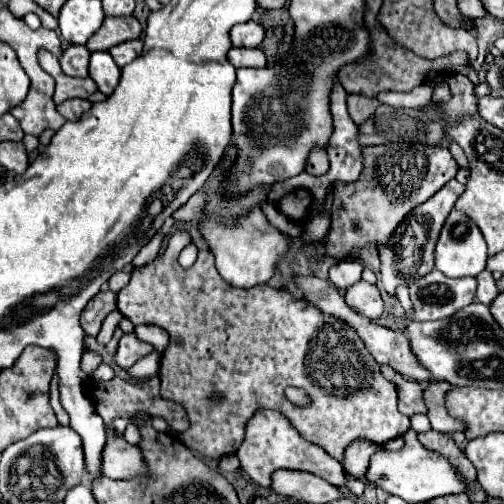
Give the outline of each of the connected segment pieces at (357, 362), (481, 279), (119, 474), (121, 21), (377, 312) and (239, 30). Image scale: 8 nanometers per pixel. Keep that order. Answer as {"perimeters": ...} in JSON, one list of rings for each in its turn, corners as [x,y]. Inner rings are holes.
{"perimeters":[[[[173,232],[165,252],[153,262],[135,268],[131,282],[117,294],[117,308],[125,318],[129,318],[133,324],[157,324],[171,336],[169,346],[161,356],[161,396],[183,404],[191,426],[179,438],[187,448],[213,460],[219,460],[225,454],[235,454],[237,446],[243,442],[245,422],[255,410],[261,408],[281,412],[305,440],[319,444],[335,460],[341,460],[341,450],[345,450],[357,438],[385,444],[409,430],[409,418],[397,408],[395,382],[383,376],[381,366],[371,358],[351,326],[323,314],[309,302],[293,300],[289,292],[271,288],[267,284],[247,290],[233,288],[219,276],[209,250],[199,250],[197,262],[183,270],[177,262],[176,251],[190,242],[187,232]],[[287,386],[305,388],[313,400],[311,406],[293,406],[283,394]],[[213,392],[221,392],[223,400],[213,402]]],[[[483,270],[477,276],[477,292],[475,292],[475,300],[481,304],[491,304],[491,300],[495,300],[495,296],[499,294],[497,282],[493,280],[489,270]]],[[[107,432],[107,444],[103,452],[103,476],[109,476],[113,480],[145,476],[145,458],[141,456],[141,450],[125,442],[121,434]]],[[[123,16],[123,18],[105,18],[101,30],[97,30],[89,42],[87,48],[93,50],[109,50],[117,46],[119,42],[127,42],[133,38],[141,38],[141,24],[135,16]]],[[[359,280],[351,288],[347,288],[345,302],[357,314],[361,314],[369,320],[377,320],[383,314],[383,300],[381,300],[379,288],[373,286],[373,284],[367,284],[363,280]]],[[[243,22],[243,24],[235,24],[235,28],[229,32],[231,36],[231,44],[237,48],[255,48],[261,44],[265,30],[255,24],[255,22]]]]}

